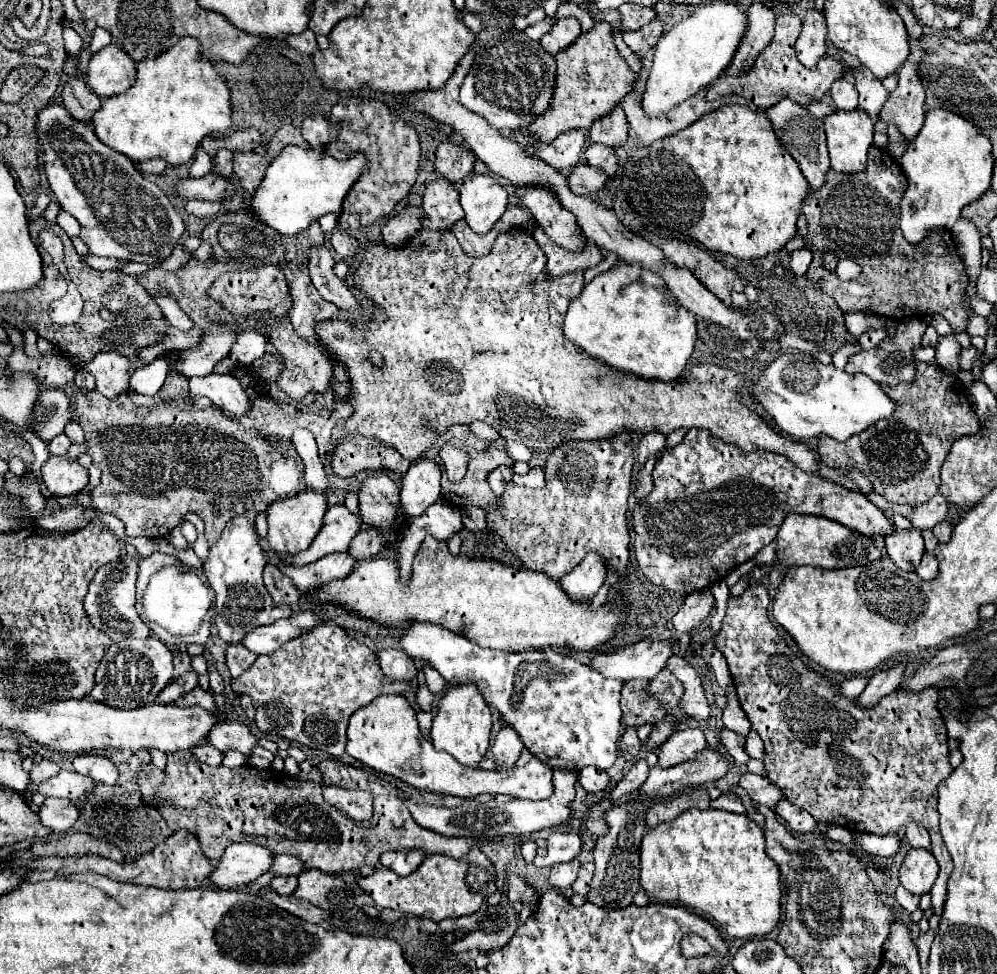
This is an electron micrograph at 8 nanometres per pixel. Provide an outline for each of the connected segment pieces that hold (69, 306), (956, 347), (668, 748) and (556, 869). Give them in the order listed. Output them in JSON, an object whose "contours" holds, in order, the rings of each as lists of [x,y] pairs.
{"contours":[[[[69,282],[69,290],[63,298],[55,300],[49,308],[49,314],[53,316],[53,320],[57,324],[75,324],[81,316],[81,308],[83,308],[83,300],[79,290],[75,288],[73,282]]],[[[955,334],[939,336],[939,342],[935,346],[937,350],[937,364],[949,372],[949,374],[959,374],[959,354],[961,354],[961,344],[957,342]]],[[[681,730],[669,736],[669,740],[657,750],[659,764],[663,768],[677,766],[687,760],[695,760],[697,754],[705,748],[705,736],[701,730]]],[[[571,860],[567,864],[555,864],[549,874],[551,888],[557,892],[565,892],[567,888],[571,888],[571,884],[577,878],[577,870],[579,870],[579,860]]]]}

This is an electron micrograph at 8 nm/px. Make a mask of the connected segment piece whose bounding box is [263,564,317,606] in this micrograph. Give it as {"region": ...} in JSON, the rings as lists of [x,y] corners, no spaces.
{"region":[[[267,564],[265,572],[263,572],[263,578],[265,578],[265,588],[269,590],[269,594],[275,600],[275,604],[291,604],[293,606],[301,598],[317,602],[317,594],[315,596],[301,596],[301,592],[289,582],[289,578],[277,566]]]}

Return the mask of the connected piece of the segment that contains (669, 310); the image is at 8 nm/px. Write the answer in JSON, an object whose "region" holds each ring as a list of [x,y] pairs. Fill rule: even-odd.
{"region":[[[621,264],[583,286],[581,294],[569,304],[563,332],[609,368],[661,382],[681,376],[697,338],[695,316],[669,298],[659,276],[631,276],[629,270],[621,270]]]}

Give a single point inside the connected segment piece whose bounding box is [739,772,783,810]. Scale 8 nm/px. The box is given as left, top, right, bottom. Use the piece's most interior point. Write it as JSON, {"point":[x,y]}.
{"point":[760,788]}

